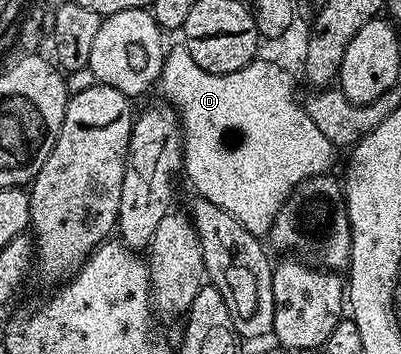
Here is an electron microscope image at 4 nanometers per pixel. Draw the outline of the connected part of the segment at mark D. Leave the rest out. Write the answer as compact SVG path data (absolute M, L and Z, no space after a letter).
M176 45L172 52L169 50L165 54L161 67L158 90L168 98L165 100L176 108L176 114L180 116L184 136L183 174L188 174L199 198L218 205L218 209L226 209L226 213L246 225L246 229L257 237L267 236L274 225L274 217L297 185L333 170L332 143L326 133L321 133L318 125L310 121L298 99L296 103L292 96L292 78L278 65L258 58L234 73L206 73L206 69L202 69L182 45Z

